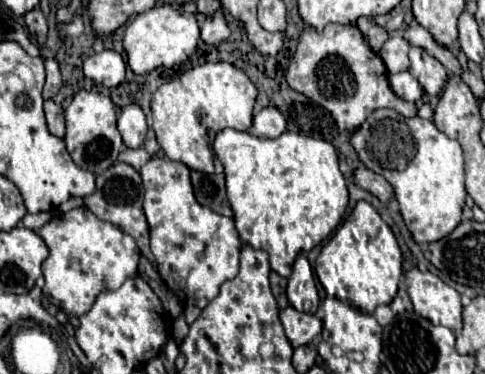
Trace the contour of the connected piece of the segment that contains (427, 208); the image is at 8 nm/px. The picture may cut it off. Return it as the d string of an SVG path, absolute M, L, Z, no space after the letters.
M376 110L354 132L352 146L356 148L358 158L366 168L384 176L394 186L402 218L418 244L436 242L448 236L458 226L466 200L464 154L460 144L456 140L450 140L446 134L442 134L432 120L422 120L418 116L404 118L394 110Z

